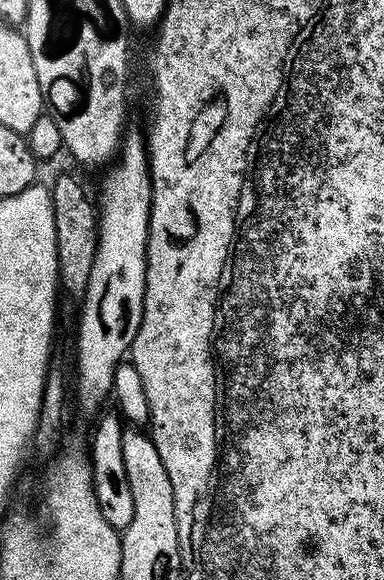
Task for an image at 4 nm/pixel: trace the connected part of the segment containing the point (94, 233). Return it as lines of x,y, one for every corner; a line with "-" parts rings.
71,174
60,177
50,191
54,210
56,249
59,256
59,285
78,302
85,296
90,270
93,268
93,260
99,248
98,212
95,206
93,208
81,184

